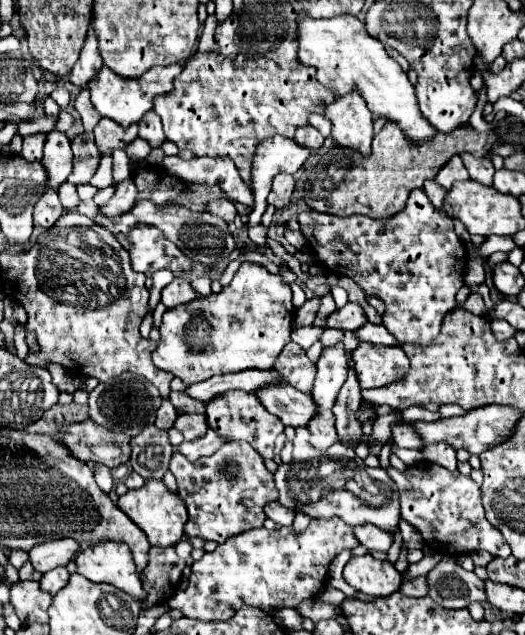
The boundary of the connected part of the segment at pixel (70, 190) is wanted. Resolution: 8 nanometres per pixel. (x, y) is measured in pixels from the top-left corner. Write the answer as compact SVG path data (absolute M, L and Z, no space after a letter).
M63 183L59 187L59 191L61 191L61 201L63 201L65 207L75 207L75 205L69 205L69 203L79 203L79 195L77 195L77 187L75 185Z

